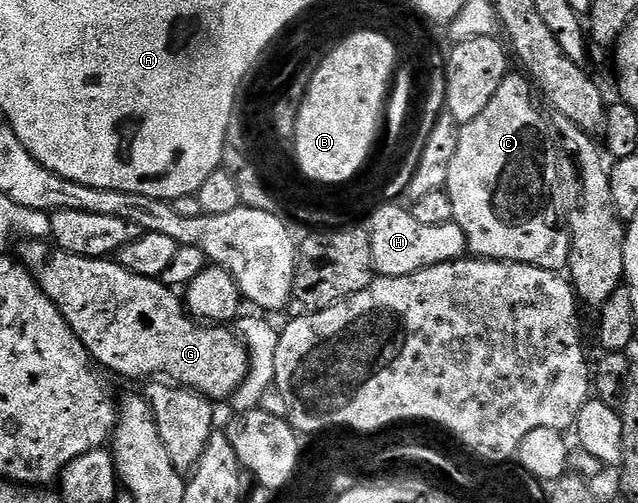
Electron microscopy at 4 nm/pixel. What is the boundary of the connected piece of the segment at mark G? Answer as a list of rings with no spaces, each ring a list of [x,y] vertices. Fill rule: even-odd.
[[[24,238],[21,243],[18,261],[36,277],[42,292],[46,292],[58,312],[62,312],[66,324],[70,324],[78,340],[82,340],[88,350],[89,359],[105,371],[113,370],[124,378],[143,380],[153,376],[167,376],[173,383],[196,391],[209,400],[231,399],[246,380],[249,352],[237,331],[224,324],[201,324],[188,313],[181,295],[179,298],[176,295],[179,293],[173,287],[164,285],[159,278],[138,276],[116,260],[74,256],[65,250],[53,249],[48,258],[49,243],[44,240]]]

